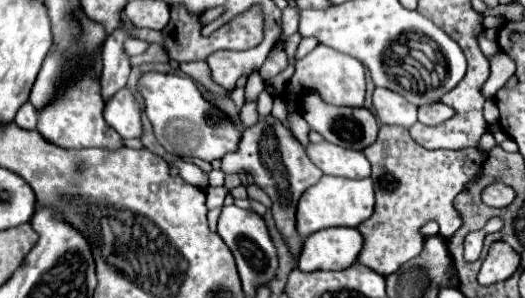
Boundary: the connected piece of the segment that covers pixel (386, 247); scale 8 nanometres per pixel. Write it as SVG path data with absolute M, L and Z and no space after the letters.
M382 125L378 139L364 149L364 155L372 165L376 205L374 215L358 227L364 235L364 247L358 261L380 275L394 273L400 265L420 255L424 245L420 227L430 219L436 219L440 223L440 235L450 239L462 227L462 217L452 201L460 191L464 191L464 185L480 173L483 152L488 153L496 145L492 133L486 132L476 148L430 151L418 145L406 127Z

